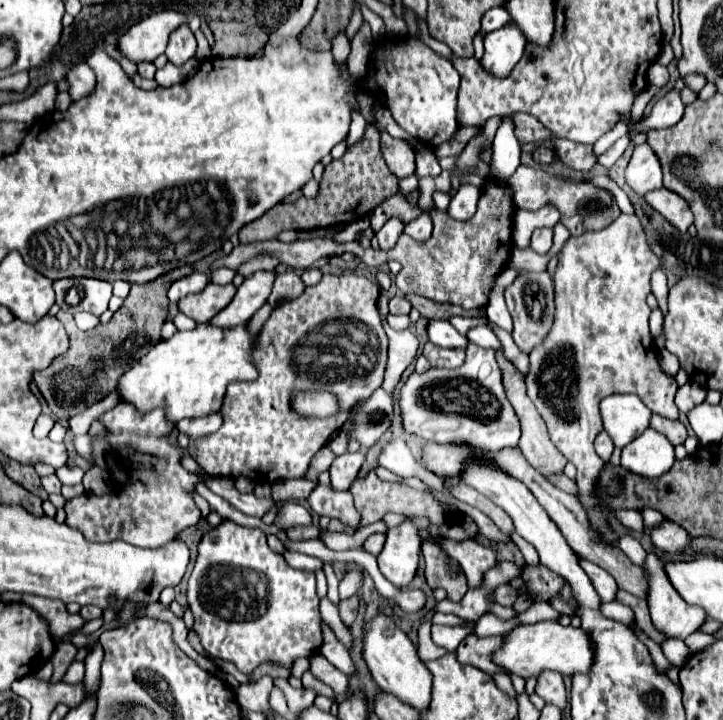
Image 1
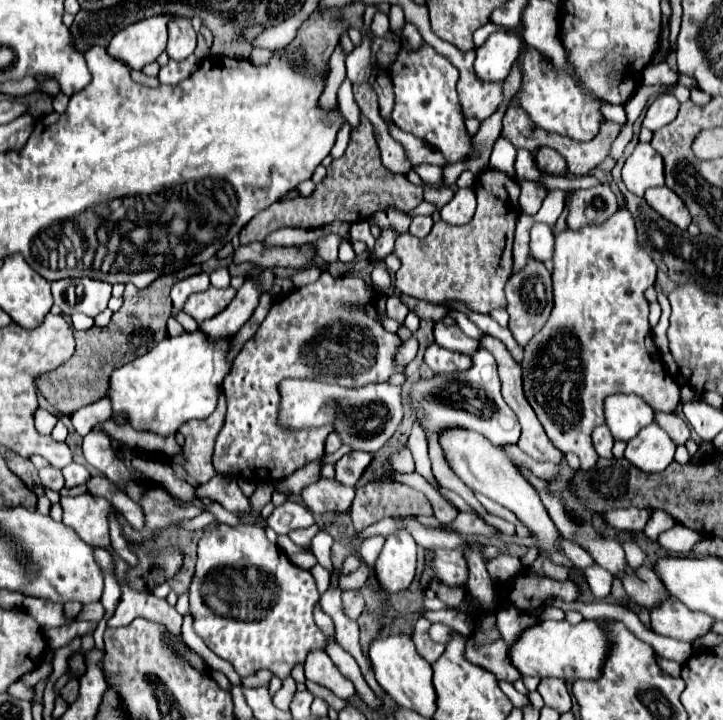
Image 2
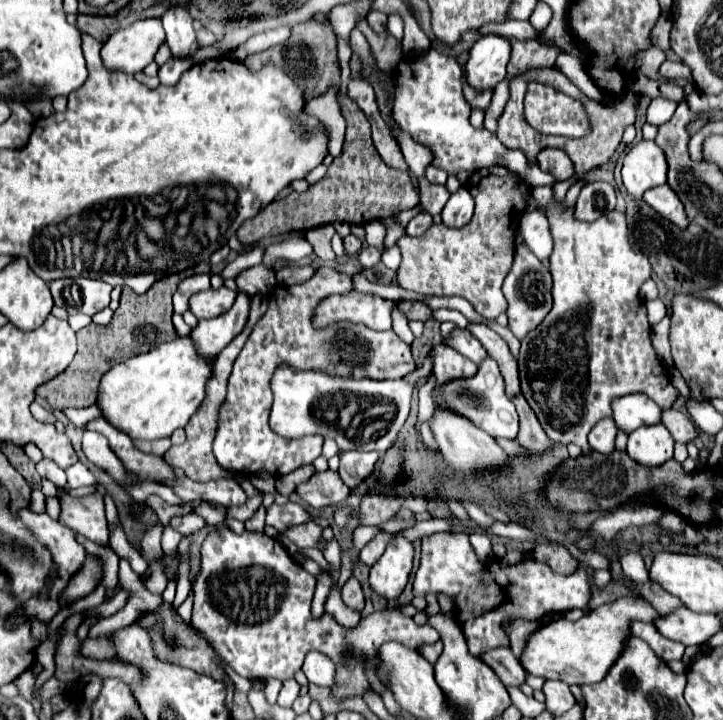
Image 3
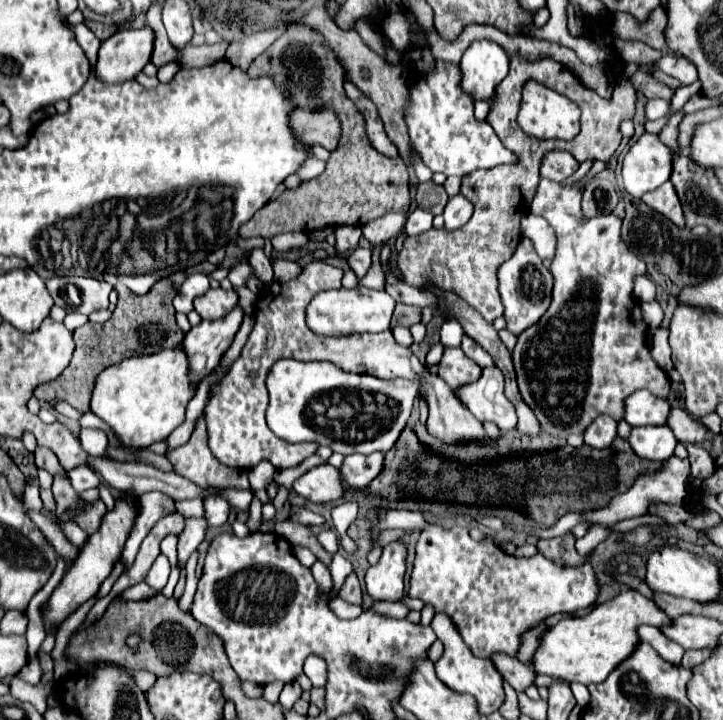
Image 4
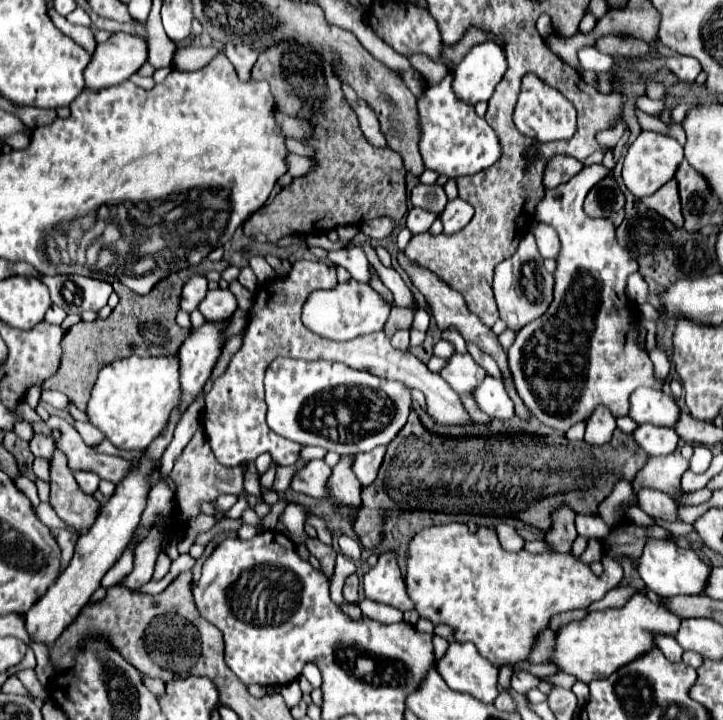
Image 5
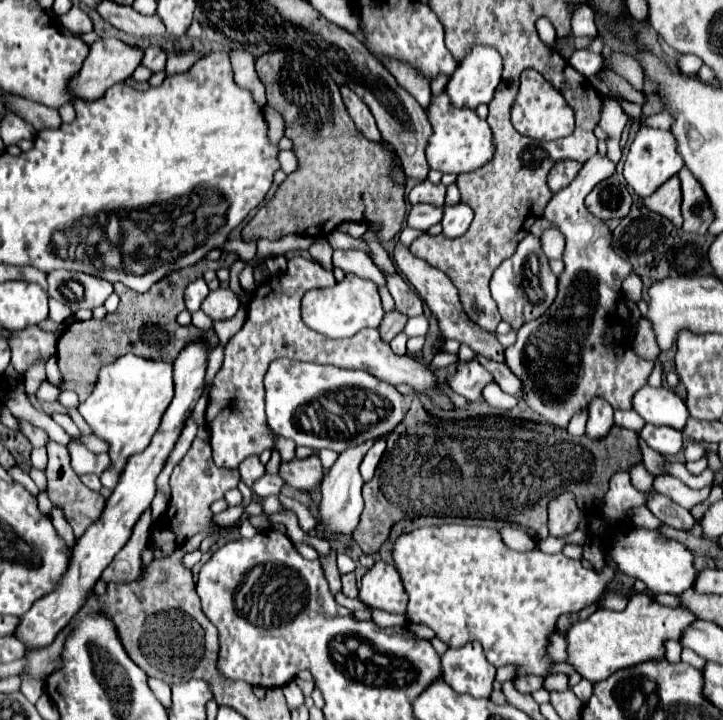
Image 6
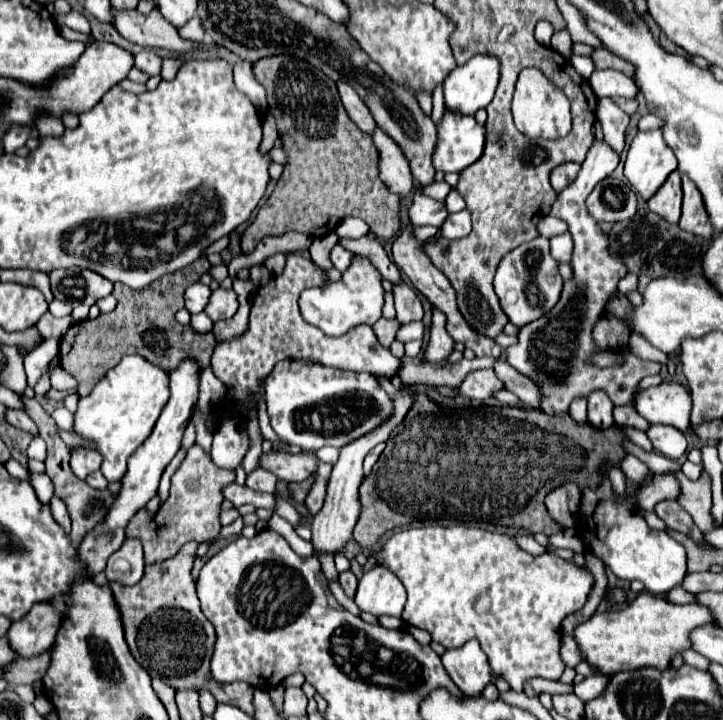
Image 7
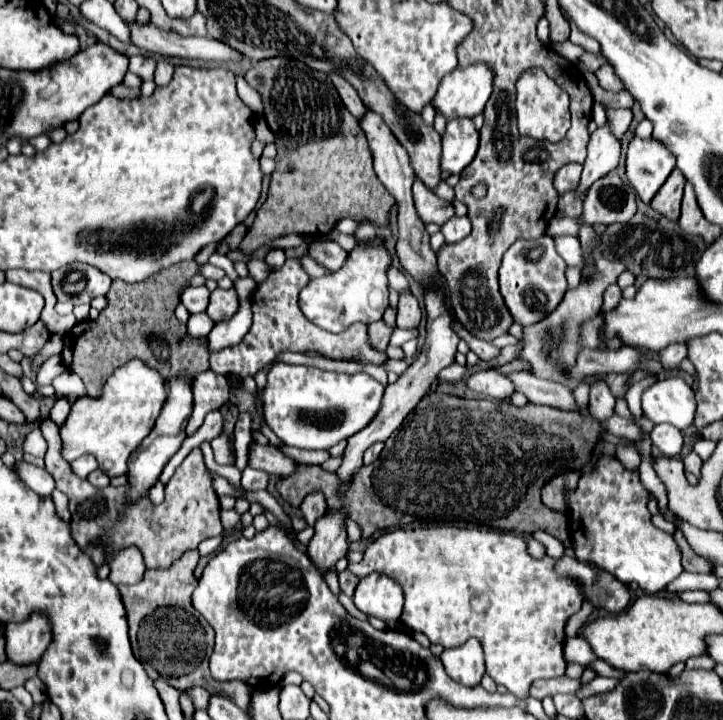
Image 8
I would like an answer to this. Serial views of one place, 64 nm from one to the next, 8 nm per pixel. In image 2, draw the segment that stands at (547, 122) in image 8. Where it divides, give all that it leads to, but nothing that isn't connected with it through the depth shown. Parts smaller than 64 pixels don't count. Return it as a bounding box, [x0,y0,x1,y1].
[520,48,600,140]

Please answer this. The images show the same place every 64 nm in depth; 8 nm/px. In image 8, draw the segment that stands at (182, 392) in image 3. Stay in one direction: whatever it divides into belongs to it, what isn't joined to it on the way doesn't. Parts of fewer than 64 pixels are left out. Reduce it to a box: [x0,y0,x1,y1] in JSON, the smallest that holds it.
[60,360,166,478]

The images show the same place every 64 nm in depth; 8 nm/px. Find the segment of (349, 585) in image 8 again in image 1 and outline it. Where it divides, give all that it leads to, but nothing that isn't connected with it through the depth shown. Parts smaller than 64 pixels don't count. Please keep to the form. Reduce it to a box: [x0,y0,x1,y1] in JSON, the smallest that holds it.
[340,594,360,626]

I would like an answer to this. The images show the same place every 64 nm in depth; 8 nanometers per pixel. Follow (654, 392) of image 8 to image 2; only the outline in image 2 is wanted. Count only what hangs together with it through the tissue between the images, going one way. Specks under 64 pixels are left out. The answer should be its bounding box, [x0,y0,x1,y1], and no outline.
[604,394,654,440]

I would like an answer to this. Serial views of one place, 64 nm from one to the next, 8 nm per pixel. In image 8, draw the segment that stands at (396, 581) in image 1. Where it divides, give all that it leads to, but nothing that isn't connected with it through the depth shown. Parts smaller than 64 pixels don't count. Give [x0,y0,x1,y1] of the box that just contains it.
[354,574,404,622]

